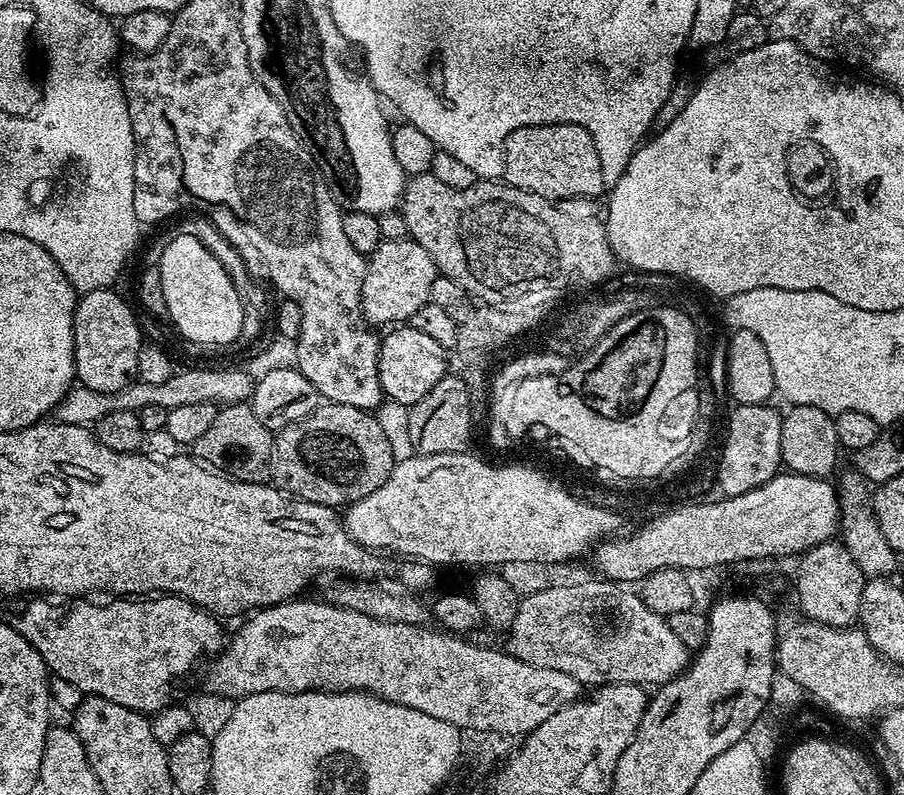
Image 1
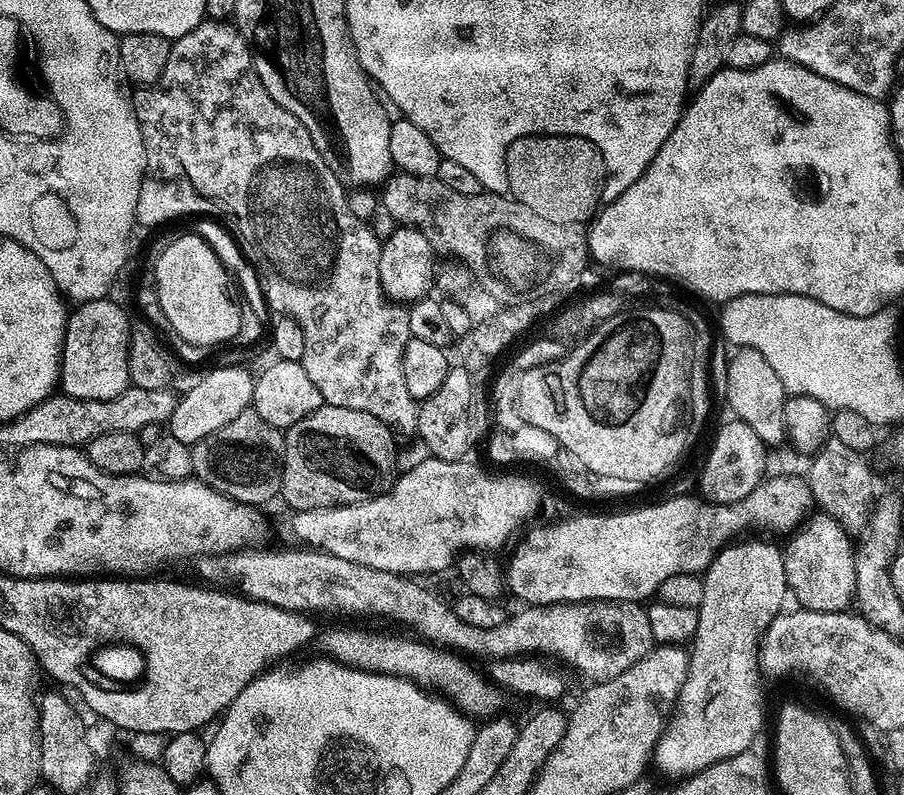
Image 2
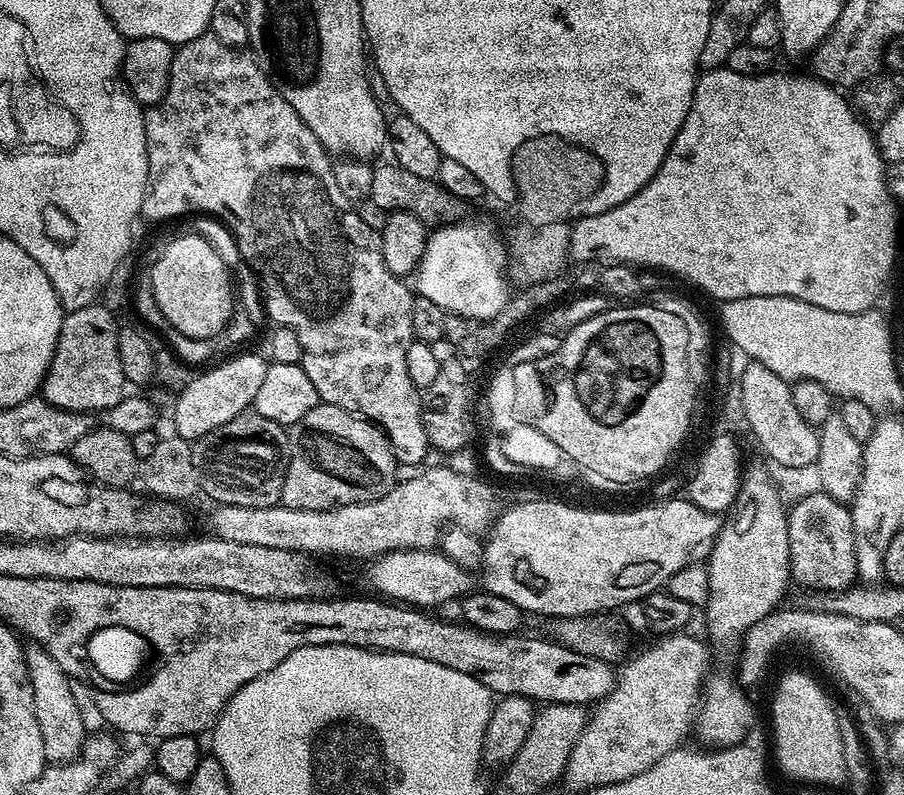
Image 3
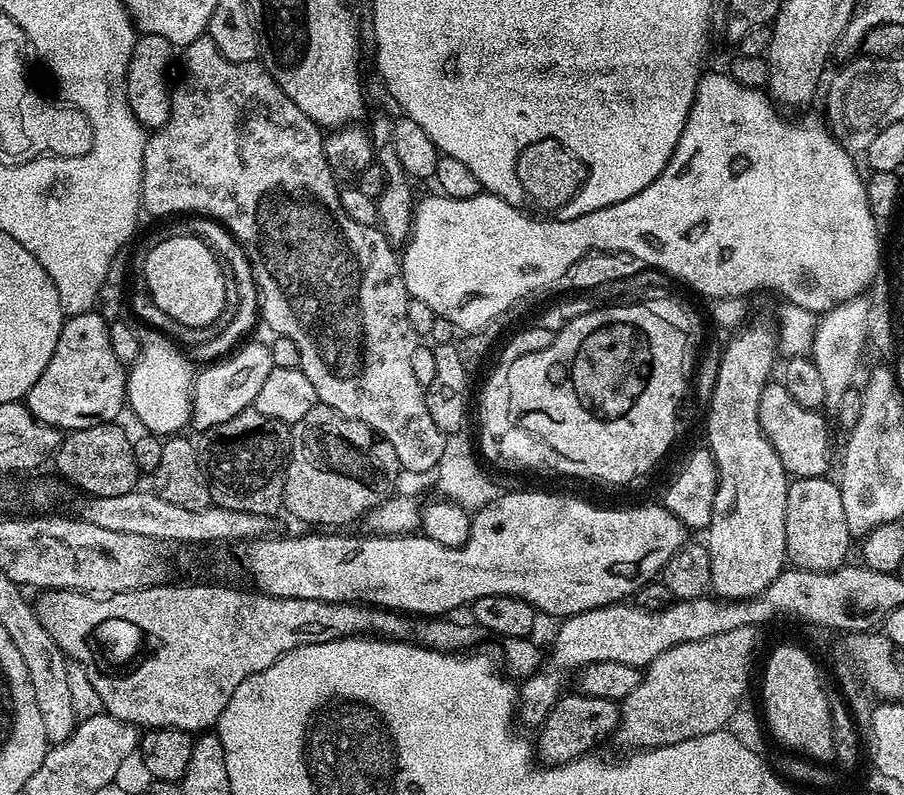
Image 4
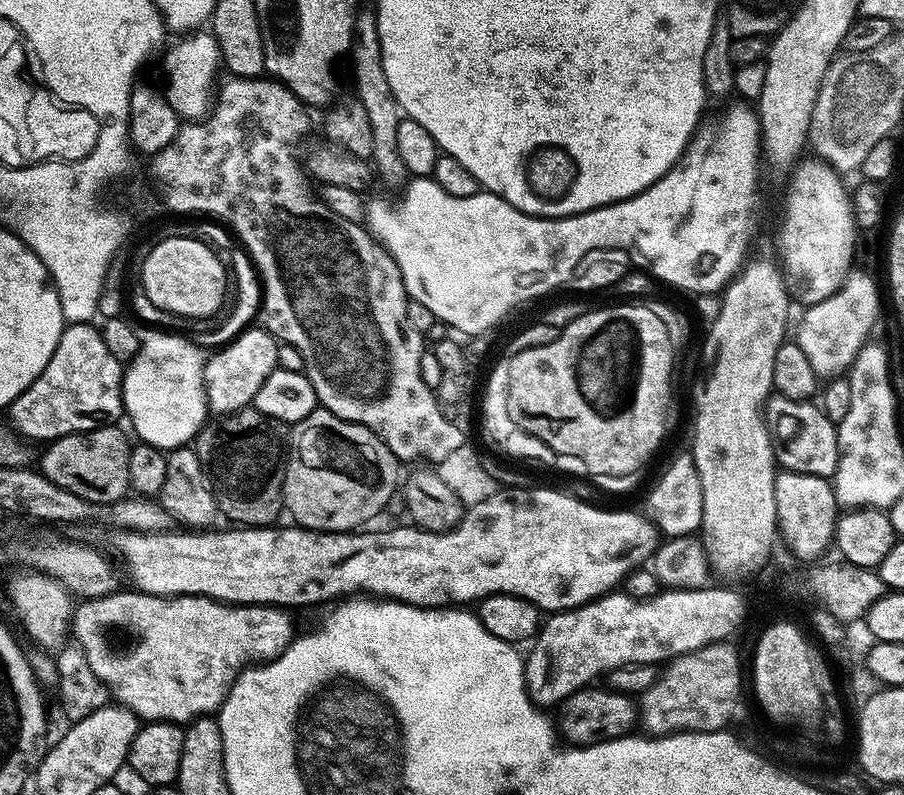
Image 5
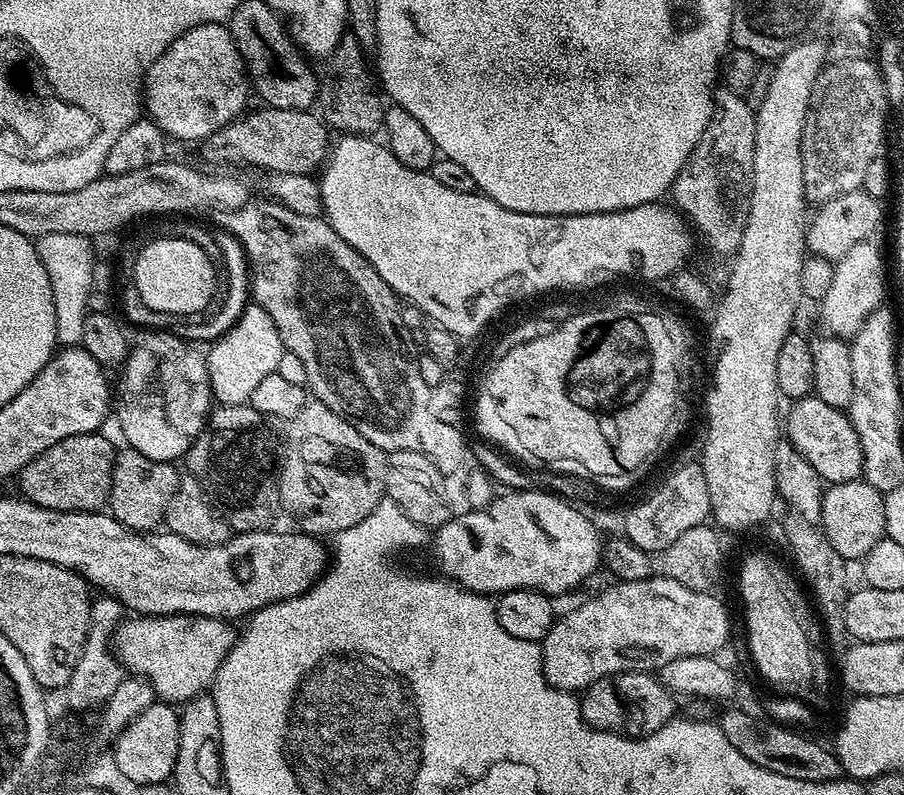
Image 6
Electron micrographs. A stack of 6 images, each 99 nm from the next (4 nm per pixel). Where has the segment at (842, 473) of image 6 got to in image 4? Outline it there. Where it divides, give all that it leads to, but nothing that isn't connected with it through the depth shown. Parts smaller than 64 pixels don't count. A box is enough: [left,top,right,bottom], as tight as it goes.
[758,382,828,477]

